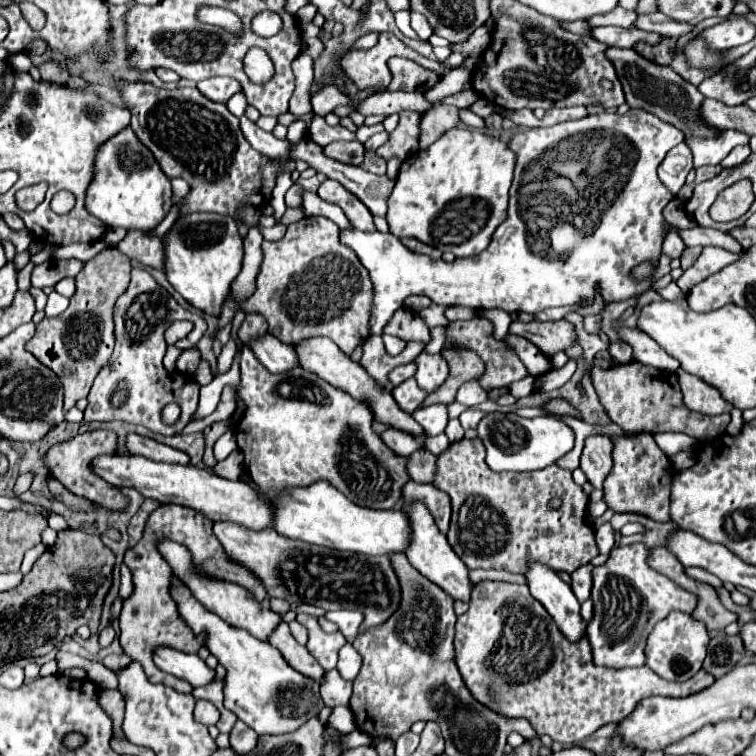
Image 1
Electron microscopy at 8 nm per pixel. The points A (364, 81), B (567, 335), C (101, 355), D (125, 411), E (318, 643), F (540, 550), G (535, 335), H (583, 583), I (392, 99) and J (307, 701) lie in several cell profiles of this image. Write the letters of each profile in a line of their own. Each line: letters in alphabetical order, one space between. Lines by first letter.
A
B G
C
D
E
F
H
I
J

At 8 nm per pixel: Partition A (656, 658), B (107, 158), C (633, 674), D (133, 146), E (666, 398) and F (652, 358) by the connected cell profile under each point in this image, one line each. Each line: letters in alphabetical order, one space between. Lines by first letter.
A
B D
C
E
F

